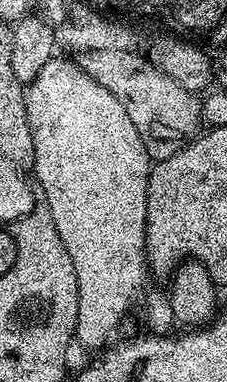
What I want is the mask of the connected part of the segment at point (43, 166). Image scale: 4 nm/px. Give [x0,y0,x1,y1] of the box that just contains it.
[24,60,152,352]

